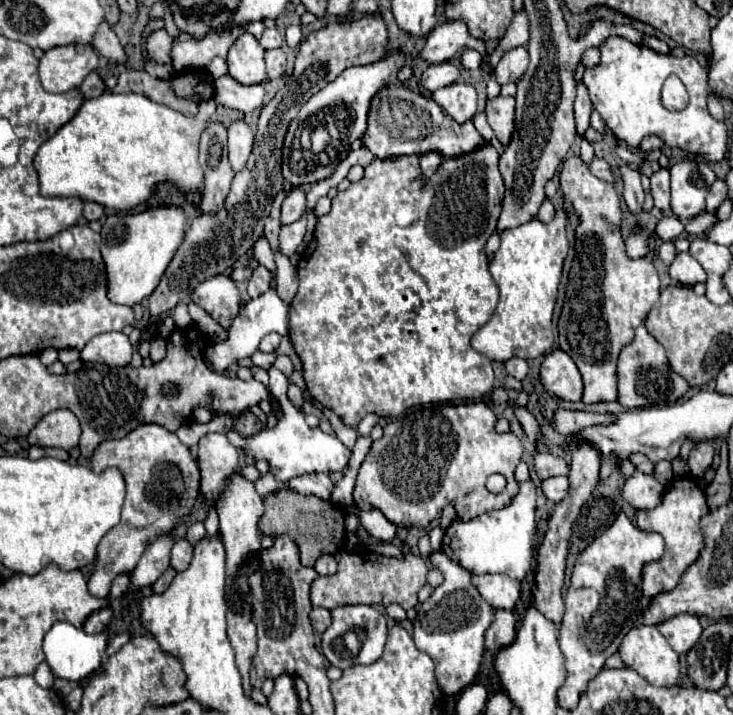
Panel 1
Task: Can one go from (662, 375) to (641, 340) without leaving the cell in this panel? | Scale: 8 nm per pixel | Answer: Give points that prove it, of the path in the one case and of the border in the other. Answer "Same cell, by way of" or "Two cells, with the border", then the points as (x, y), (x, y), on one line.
Same cell, by way of (651, 357)

